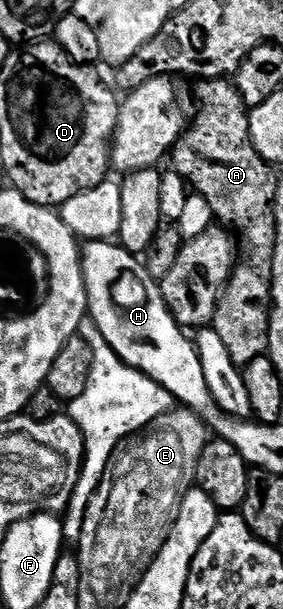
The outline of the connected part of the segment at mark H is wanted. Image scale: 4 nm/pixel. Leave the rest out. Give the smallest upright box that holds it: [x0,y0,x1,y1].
[82,241,182,369]

